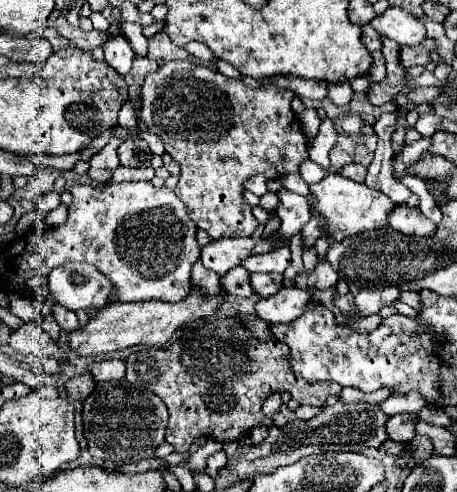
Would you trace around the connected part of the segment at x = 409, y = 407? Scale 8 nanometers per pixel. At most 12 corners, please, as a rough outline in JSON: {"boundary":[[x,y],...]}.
{"boundary":[[393,394],[381,408],[387,416],[419,412],[429,402],[421,394]]}

